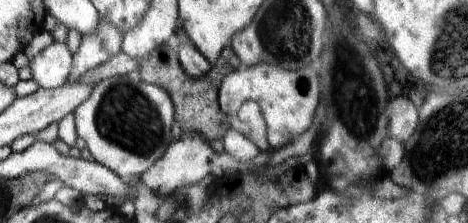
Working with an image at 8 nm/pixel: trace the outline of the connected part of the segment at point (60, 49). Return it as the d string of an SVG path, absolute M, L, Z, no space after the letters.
M53 42L31 60L31 79L45 90L60 88L73 72L73 58L65 42Z

